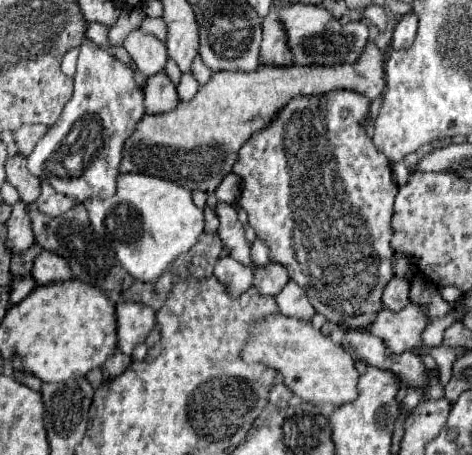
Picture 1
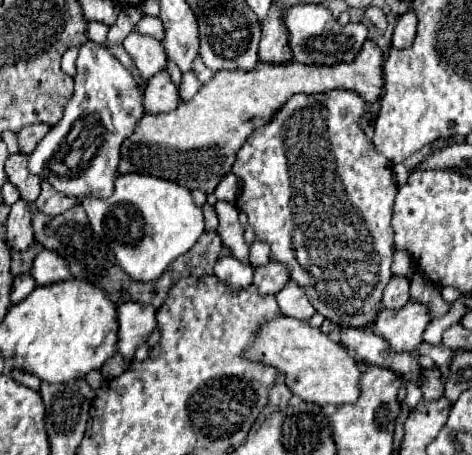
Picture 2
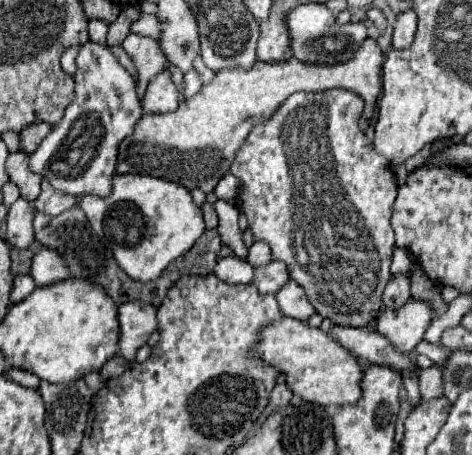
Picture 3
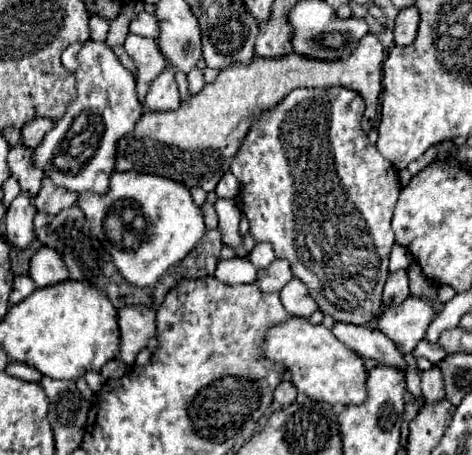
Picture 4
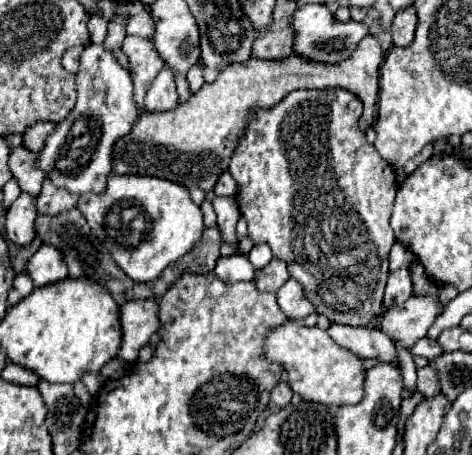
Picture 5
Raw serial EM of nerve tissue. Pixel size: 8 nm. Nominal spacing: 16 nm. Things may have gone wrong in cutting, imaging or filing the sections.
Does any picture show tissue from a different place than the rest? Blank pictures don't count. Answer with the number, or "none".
none

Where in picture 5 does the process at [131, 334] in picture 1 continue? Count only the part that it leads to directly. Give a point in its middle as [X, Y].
[141, 317]

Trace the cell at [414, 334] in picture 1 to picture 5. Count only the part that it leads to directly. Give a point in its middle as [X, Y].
[407, 323]

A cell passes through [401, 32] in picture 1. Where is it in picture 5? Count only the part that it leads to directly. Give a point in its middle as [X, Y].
[405, 25]

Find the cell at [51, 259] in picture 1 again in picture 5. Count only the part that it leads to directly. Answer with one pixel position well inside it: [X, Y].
[48, 267]

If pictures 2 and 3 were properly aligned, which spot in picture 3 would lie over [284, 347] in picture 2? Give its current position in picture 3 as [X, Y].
[284, 347]

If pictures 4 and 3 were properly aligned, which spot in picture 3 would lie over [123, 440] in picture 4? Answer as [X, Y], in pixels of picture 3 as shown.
[123, 440]

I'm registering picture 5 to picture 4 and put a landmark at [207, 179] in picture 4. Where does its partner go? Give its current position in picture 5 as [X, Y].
[206, 180]

